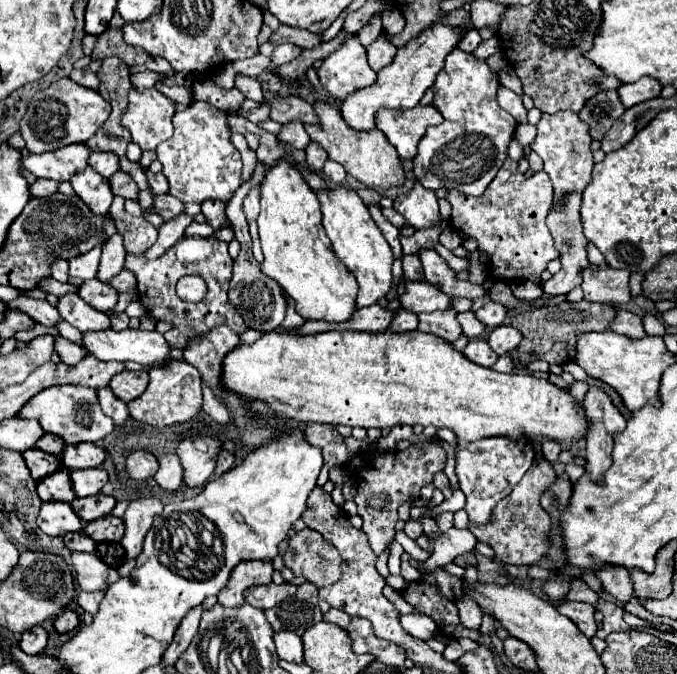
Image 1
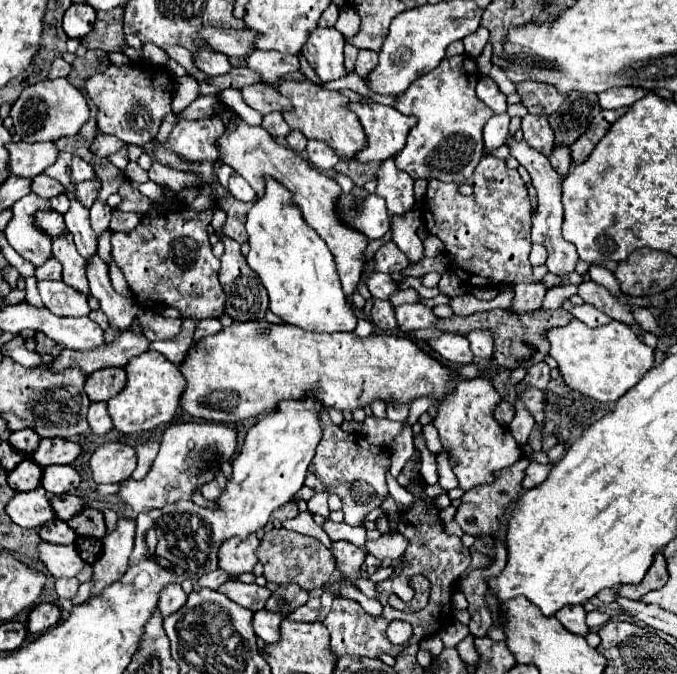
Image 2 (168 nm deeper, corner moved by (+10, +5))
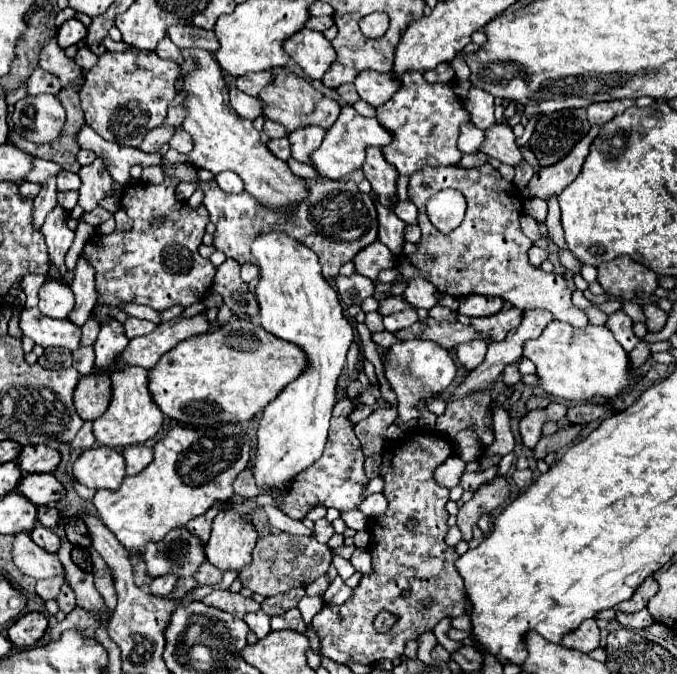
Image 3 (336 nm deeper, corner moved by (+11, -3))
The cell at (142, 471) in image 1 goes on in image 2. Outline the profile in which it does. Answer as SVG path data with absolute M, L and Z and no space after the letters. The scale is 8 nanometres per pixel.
M122 442L102 444L90 458L92 478L100 484L124 482L132 476L136 466L134 448Z

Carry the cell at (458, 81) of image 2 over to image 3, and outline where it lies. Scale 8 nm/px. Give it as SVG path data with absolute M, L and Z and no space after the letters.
M405 74L401 82L401 90L387 104L377 108L377 120L393 134L393 142L381 148L385 160L405 176L411 176L427 164L455 166L463 156L457 150L459 126L469 122L469 114L453 96L451 84L429 84L421 74Z

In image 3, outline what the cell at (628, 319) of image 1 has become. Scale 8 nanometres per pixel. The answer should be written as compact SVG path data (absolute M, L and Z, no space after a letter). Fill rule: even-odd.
M491 164L477 168L457 168L425 166L409 178L409 200L417 206L417 224L421 228L421 240L415 244L417 254L397 260L397 270L405 282L413 278L423 278L431 282L437 292L449 296L471 296L471 294L489 294L499 296L513 306L525 308L543 308L549 310L555 320L569 322L575 328L585 328L589 318L585 310L579 310L571 302L571 290L565 278L559 274L547 274L541 268L535 268L527 260L527 252L533 242L521 232L519 216L523 204L519 200L517 188L503 180ZM443 188L457 188L467 200L467 212L457 230L451 234L437 232L425 216L425 202L429 196Z

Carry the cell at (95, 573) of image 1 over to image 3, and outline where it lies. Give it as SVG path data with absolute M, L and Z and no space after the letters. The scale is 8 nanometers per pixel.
M15 534L13 542L13 562L15 566L25 574L33 578L51 578L51 576L63 576L63 566L55 554L49 554L41 550L29 534Z

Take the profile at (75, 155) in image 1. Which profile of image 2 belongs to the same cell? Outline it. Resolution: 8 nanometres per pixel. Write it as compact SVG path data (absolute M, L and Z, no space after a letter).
M10 142L10 170L16 176L24 178L34 178L42 174L48 166L52 166L60 154L60 150L54 146L54 142L38 142L38 144L28 144L28 142Z

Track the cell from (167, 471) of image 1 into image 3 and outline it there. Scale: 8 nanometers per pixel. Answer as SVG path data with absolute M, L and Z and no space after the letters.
M129 446L123 450L123 458L125 458L125 468L127 468L127 474L129 476L135 476L139 474L141 468L145 468L151 460L153 460L153 450L147 448L147 446Z

